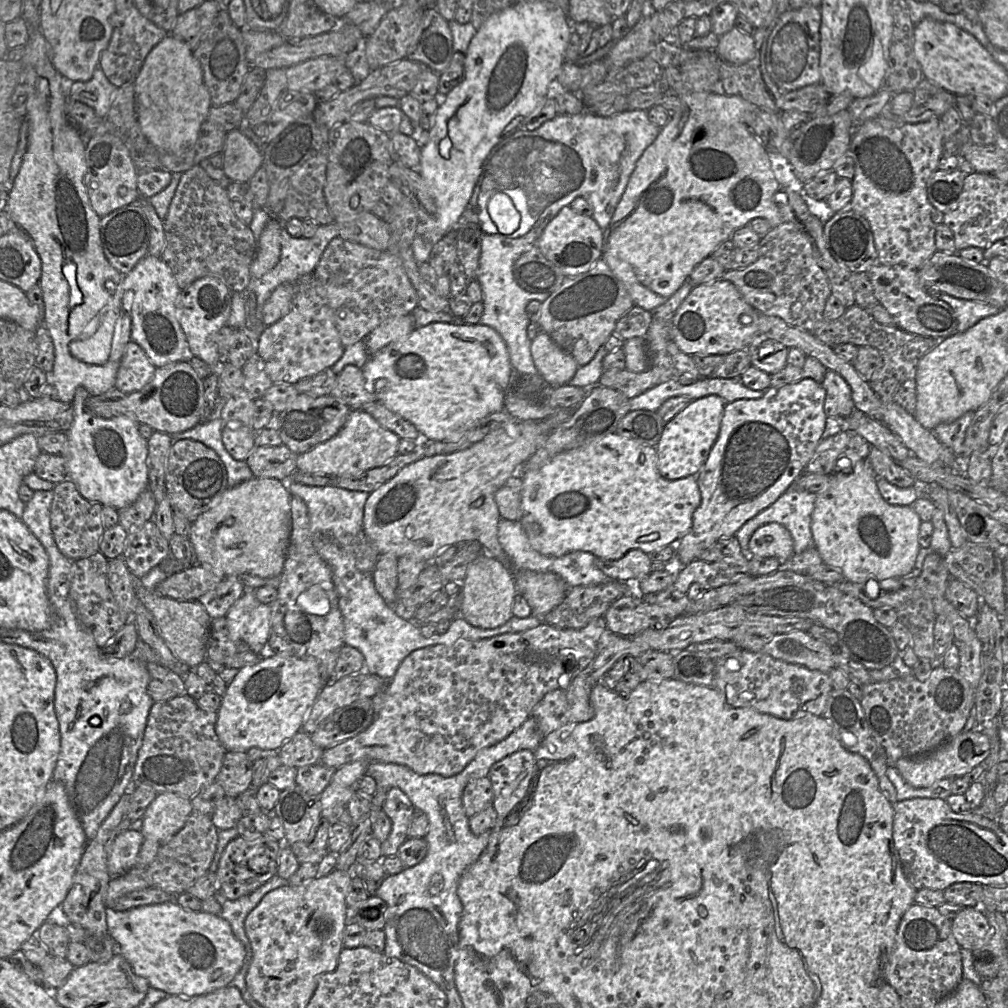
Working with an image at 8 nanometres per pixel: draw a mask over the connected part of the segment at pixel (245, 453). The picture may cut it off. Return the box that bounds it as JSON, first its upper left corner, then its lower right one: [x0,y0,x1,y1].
[222,424,256,461]

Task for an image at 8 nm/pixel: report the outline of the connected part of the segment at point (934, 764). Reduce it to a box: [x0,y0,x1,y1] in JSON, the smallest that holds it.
[894,730,989,788]

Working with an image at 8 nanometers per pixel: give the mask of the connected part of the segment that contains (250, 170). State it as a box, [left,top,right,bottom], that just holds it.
[222,129,263,183]

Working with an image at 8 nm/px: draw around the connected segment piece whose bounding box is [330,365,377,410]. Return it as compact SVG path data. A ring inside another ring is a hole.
M348 365L337 376L330 394L342 401L351 410L362 410L365 404L377 401L374 393L366 389L366 380L362 368Z

